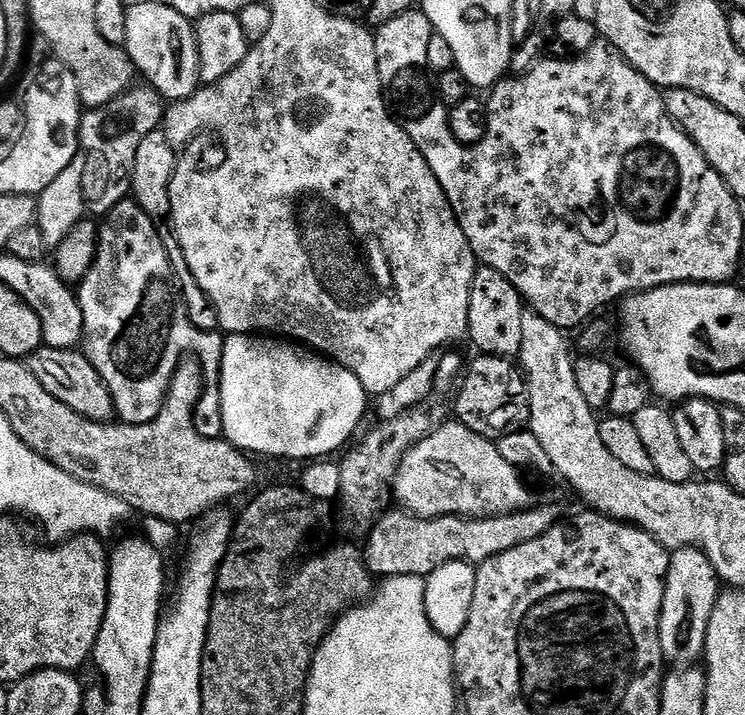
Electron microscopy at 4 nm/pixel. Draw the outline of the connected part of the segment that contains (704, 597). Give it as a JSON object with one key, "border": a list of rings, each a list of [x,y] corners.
{"border":[[[677,548],[669,555],[660,615],[660,645],[669,665],[692,666],[703,657],[710,614],[714,614],[721,591],[720,577],[716,575],[710,558],[706,558],[699,548]]]}

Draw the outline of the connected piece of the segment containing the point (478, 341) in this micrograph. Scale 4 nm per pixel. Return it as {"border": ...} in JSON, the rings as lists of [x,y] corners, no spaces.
{"border":[[[477,267],[476,277],[470,290],[467,339],[486,356],[519,357],[522,350],[522,316],[526,311],[524,299],[493,268]]]}

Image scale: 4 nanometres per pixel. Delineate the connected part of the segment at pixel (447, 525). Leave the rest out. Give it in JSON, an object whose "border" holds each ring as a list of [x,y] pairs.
{"border":[[[550,505],[541,508],[529,506],[523,512],[511,512],[505,516],[481,516],[469,518],[466,516],[435,516],[427,520],[424,516],[413,516],[403,510],[385,511],[368,533],[362,544],[362,559],[369,572],[376,578],[389,576],[422,576],[427,578],[438,566],[446,566],[446,562],[464,560],[473,566],[478,566],[506,550],[514,550],[514,546],[522,546],[522,542],[534,542],[534,538],[544,536],[558,523],[558,516]]]}

